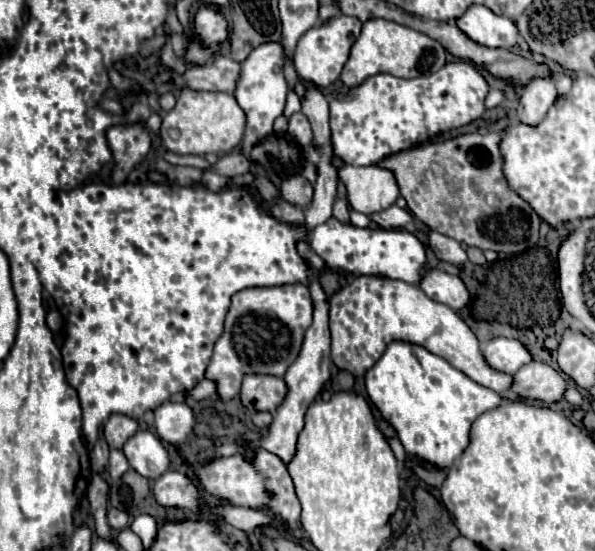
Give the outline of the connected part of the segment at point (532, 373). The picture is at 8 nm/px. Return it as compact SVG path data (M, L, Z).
M529 362L513 374L513 386L509 390L519 398L533 398L551 404L563 400L565 380L545 362Z

